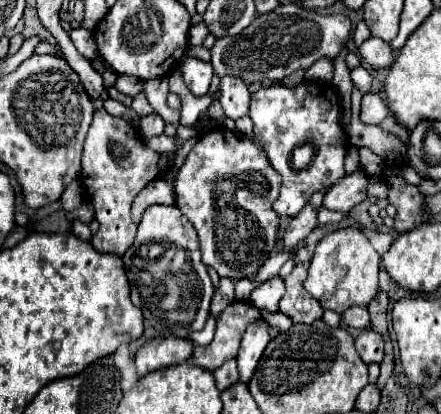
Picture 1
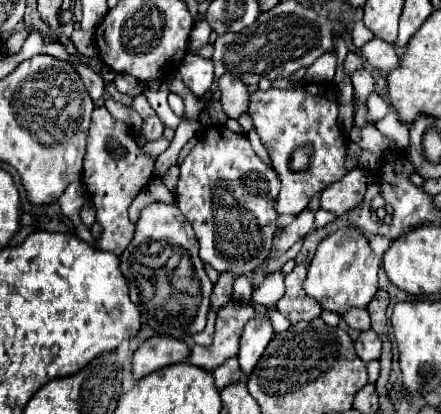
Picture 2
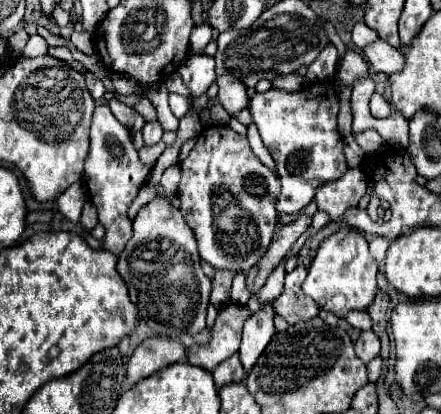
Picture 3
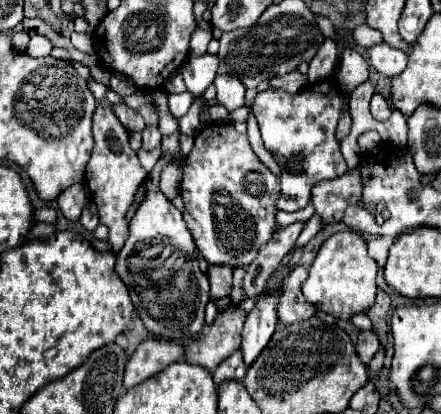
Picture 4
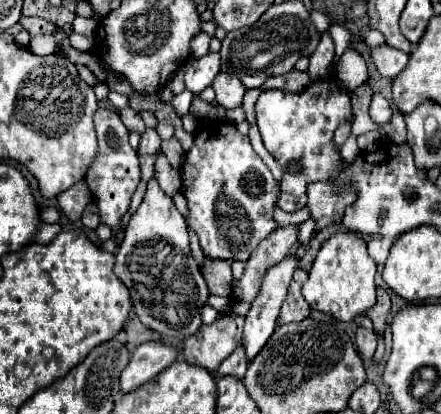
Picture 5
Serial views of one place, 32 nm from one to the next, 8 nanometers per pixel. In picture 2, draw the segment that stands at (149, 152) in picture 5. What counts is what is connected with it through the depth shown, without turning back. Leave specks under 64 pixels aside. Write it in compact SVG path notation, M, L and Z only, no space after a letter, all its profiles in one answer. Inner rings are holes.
M158 116L154 118L146 118L144 120L144 126L142 126L142 136L148 140L148 142L154 142L154 140L160 140L162 138L162 132L164 132L164 126L160 122Z

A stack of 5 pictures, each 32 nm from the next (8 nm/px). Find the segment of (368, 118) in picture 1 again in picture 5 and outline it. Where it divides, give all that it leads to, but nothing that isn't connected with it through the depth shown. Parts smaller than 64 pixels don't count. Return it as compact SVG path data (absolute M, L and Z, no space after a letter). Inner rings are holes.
M374 94L374 96L372 96L370 118L372 118L378 126L390 122L390 118L392 118L392 108L390 108L390 104L388 104L388 100L386 100L384 96L380 96L380 94Z

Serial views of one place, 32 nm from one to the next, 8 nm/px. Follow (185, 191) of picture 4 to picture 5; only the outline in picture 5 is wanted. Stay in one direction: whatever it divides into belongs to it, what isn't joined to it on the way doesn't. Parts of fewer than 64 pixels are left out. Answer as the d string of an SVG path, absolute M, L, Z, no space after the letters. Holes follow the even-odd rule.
M228 122L212 124L196 134L190 152L186 154L186 162L182 164L182 194L186 196L190 206L188 224L198 234L200 246L206 256L224 258L224 260L236 258L244 262L248 260L256 244L260 244L260 240L264 240L264 236L268 236L276 228L276 222L272 218L272 208L278 200L280 188L272 178L268 166L252 150L250 138L242 136L234 124Z

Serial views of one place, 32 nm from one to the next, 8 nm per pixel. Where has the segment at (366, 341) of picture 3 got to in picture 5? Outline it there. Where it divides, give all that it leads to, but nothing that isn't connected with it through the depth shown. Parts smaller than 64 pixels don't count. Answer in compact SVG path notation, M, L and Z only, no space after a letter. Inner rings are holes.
M358 326L358 330L356 330L356 346L358 346L358 352L364 358L372 358L374 352L376 352L376 334L372 330L366 330L366 328Z

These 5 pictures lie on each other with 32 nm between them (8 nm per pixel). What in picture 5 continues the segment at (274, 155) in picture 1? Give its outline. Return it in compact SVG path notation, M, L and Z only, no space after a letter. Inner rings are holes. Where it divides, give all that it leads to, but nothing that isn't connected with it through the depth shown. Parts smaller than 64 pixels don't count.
M334 78L314 80L298 94L284 90L266 90L260 94L256 102L256 124L266 150L276 158L284 172L280 184L282 194L278 198L278 206L284 212L302 210L306 204L306 184L328 180L328 176L332 176L332 164L336 164L336 156L340 156L334 148L332 136L334 130L344 122L354 122L352 100Z

